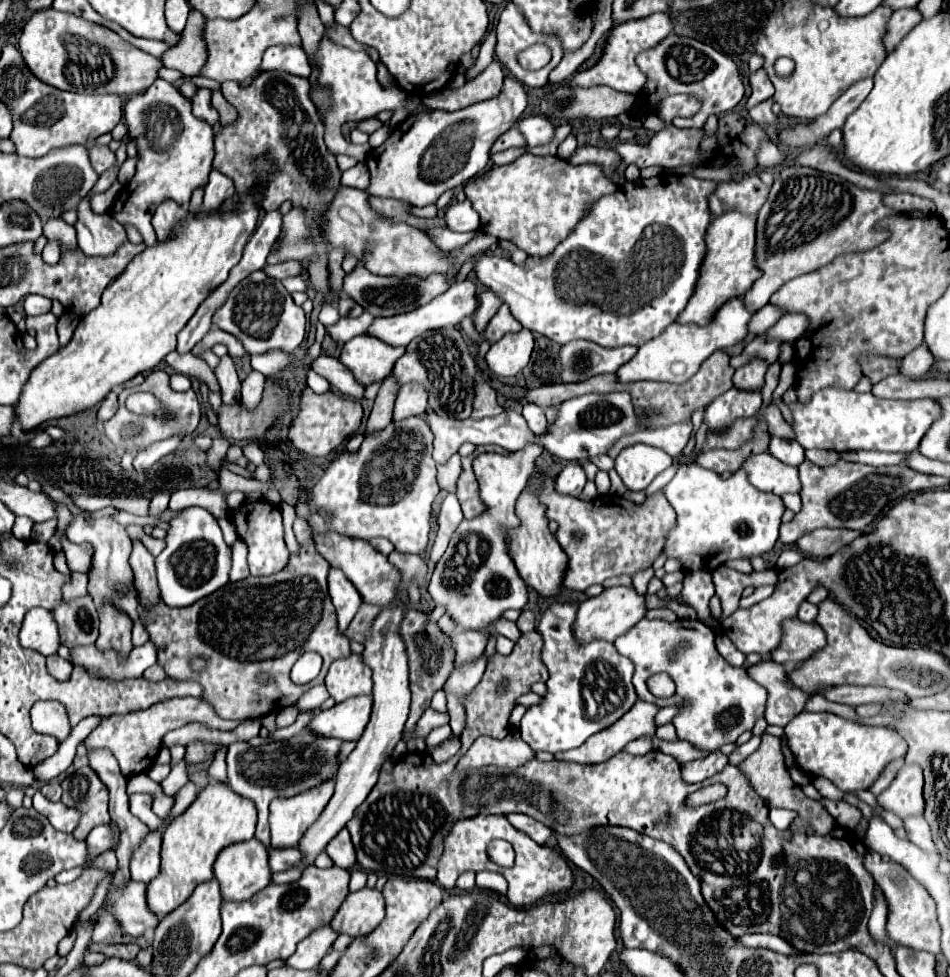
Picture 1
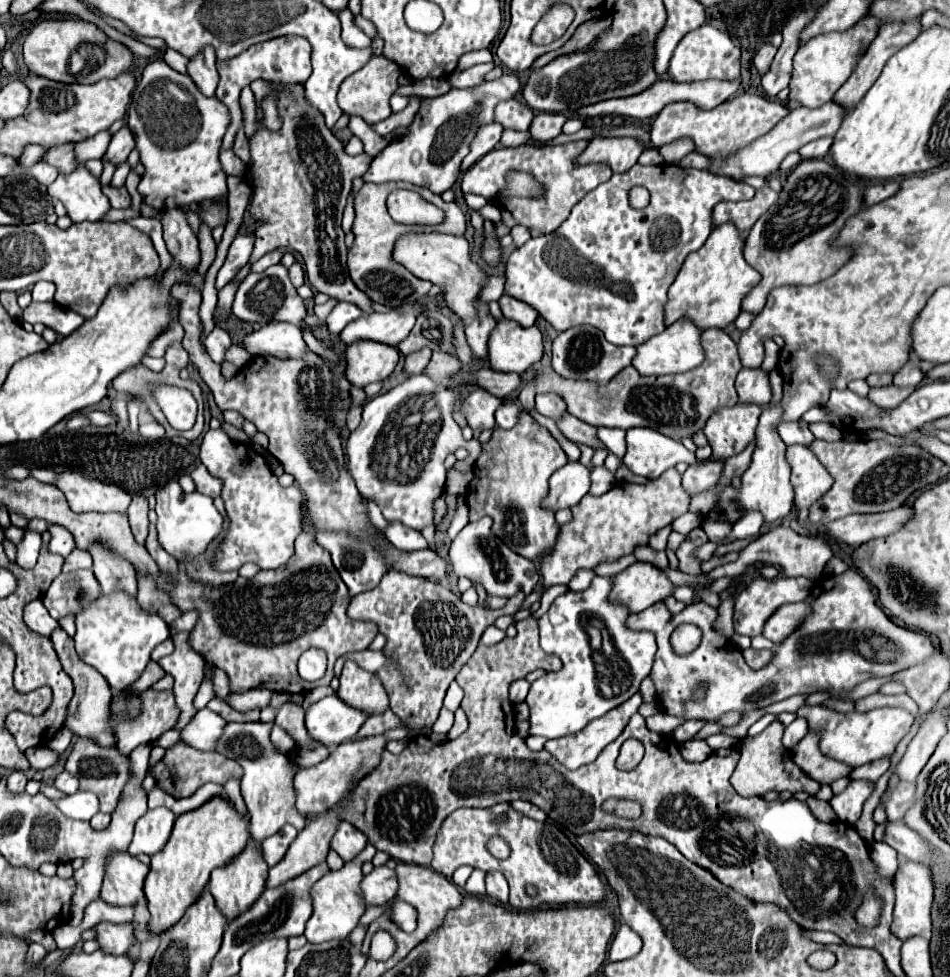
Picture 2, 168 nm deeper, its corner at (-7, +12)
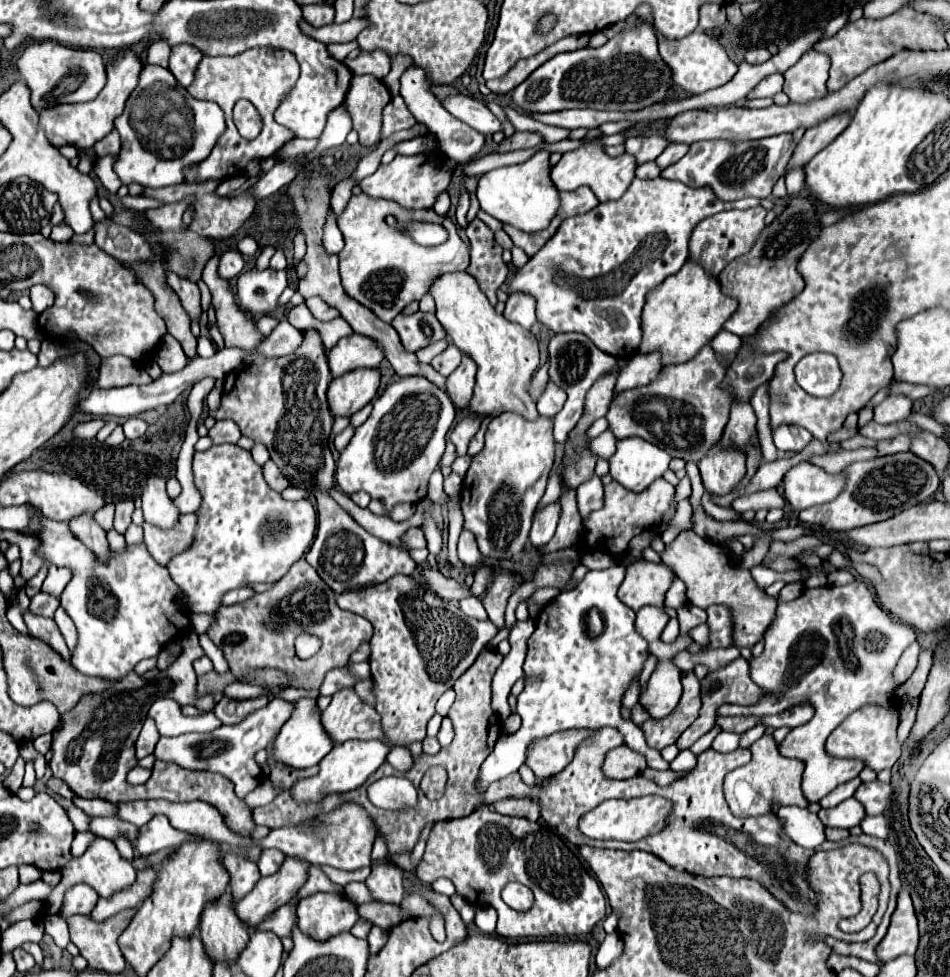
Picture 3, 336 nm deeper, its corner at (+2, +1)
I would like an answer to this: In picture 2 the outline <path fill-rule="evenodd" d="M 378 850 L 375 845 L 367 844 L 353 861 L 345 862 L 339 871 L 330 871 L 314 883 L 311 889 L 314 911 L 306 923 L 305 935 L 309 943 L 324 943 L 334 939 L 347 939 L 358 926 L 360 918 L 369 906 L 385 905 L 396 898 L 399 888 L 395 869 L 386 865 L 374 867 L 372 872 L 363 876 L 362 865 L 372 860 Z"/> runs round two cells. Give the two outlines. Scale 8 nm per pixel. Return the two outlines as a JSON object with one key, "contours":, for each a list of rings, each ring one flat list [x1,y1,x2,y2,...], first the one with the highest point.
{"contours":[[[367,844,353,861,345,862,339,871,330,871,314,883,311,889,314,911,306,923,305,935,309,943,324,943,334,939,347,939,353,929,358,926,360,918,368,908,362,894,362,865,372,860,378,850,375,845]],[[386,865,374,867,372,872,363,876,362,894,367,907,385,905,392,902,398,893,399,883,395,869]]]}

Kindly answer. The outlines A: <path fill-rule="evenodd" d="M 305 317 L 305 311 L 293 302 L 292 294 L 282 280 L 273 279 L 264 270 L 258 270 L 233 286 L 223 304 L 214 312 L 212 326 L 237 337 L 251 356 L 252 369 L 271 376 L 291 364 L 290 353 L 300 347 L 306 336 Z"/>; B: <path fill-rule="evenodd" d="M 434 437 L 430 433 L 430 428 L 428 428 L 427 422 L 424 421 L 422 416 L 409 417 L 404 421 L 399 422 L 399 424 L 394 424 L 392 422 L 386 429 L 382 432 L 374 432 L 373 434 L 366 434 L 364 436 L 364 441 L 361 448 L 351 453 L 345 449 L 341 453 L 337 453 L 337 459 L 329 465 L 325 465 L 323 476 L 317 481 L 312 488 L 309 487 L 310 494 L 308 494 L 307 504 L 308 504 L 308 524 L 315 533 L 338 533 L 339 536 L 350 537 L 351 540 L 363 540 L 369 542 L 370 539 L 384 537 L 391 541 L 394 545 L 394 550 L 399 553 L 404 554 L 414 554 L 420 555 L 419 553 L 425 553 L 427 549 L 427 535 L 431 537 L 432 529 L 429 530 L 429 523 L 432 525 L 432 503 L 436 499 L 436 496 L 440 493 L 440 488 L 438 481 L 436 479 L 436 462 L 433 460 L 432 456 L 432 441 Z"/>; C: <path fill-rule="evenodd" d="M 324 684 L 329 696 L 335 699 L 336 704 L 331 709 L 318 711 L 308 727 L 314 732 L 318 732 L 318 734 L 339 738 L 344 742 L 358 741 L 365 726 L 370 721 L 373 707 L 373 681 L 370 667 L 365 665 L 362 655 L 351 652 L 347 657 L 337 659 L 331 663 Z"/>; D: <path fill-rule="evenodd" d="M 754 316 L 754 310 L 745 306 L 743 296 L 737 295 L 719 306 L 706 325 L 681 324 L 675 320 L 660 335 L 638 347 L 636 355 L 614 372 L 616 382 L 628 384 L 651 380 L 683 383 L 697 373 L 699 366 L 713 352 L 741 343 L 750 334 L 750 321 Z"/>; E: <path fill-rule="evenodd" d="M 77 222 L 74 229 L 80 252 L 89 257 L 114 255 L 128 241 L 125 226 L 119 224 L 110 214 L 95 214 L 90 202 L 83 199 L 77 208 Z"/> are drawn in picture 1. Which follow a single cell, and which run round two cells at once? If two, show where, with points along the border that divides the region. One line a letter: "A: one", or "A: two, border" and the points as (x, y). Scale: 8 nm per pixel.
A: two, border (289, 354), (283, 351), (269, 351), (251, 356)
B: one
C: two, border (371, 694), (350, 696), (336, 703)
D: one
E: one

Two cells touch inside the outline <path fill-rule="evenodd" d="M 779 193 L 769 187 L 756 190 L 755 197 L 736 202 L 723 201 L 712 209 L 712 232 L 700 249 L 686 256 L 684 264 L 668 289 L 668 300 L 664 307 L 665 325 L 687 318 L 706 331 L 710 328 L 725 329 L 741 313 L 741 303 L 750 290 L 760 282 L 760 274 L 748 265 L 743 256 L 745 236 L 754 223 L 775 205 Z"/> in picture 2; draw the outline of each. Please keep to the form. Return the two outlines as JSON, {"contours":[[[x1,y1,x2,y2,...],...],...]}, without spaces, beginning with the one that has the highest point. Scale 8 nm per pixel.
{"contours":[[[766,184,764,188,756,190,753,199,717,203,712,209,713,227,731,223,734,224,735,229,738,229,741,236,745,237,759,217,765,215,768,209,777,203,778,199,779,193]],[[725,223,713,227,710,236,700,249,686,256,684,264,668,289,664,307,665,325,687,318,706,331,710,328,725,329,741,313,741,303,750,290,760,282,760,274,748,265,743,256,745,238,734,224]]]}

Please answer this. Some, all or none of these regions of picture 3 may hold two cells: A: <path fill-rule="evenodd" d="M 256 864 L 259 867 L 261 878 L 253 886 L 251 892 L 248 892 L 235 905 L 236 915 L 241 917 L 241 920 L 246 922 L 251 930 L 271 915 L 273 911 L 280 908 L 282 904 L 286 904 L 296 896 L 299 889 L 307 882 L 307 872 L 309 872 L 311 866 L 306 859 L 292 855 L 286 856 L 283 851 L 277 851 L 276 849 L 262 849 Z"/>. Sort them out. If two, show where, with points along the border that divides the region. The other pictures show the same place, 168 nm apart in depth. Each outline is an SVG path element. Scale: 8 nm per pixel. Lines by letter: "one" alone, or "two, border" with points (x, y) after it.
A: two, border (287, 856), (271, 875), (261, 877)

